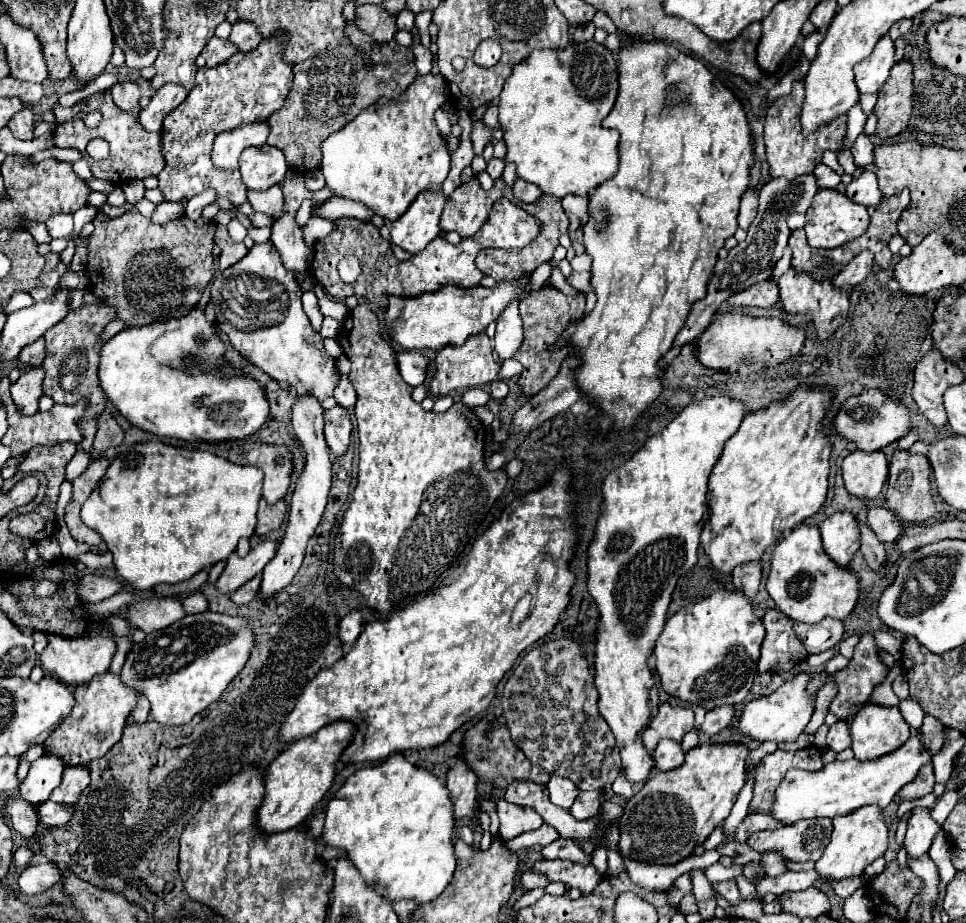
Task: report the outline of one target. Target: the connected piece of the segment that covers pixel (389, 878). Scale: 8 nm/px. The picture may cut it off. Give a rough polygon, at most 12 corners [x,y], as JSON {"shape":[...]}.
{"shape":[[391,754],[327,804],[323,840],[391,902],[451,882],[453,802]]}

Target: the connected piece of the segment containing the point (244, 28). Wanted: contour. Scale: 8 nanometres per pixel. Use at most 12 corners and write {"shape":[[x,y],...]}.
{"shape":[[233,24],[229,42],[241,52],[257,48],[263,36],[255,24]]}

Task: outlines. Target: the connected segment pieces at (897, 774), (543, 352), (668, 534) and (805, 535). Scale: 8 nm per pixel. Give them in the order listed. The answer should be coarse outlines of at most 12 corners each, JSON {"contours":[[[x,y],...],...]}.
{"contours":[[[921,734],[877,760],[791,768],[783,824],[885,808],[931,762]],[[557,288],[519,304],[525,338],[515,352],[517,382],[537,394],[557,374],[569,348],[549,348],[583,318],[585,296]],[[691,402],[603,482],[589,546],[599,712],[655,768],[647,658],[697,564],[747,406]],[[799,524],[773,550],[767,592],[791,620],[845,620],[859,576]]]}

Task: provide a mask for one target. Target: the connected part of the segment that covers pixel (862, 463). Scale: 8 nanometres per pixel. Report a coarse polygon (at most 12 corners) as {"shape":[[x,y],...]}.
{"shape":[[881,450],[843,460],[849,494],[877,498],[889,476]]}

